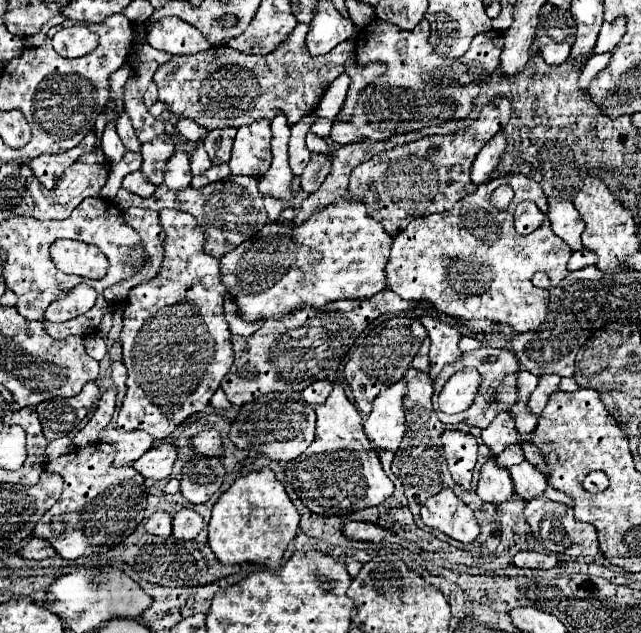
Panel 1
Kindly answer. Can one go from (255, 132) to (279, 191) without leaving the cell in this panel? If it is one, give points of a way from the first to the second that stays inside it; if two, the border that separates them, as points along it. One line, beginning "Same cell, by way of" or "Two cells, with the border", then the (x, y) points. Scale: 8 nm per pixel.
Two cells, with the border (259, 180), (265, 175), (265, 172), (270, 168), (272, 162), (272, 154), (270, 151), (270, 143), (272, 138), (270, 126), (271, 120)

